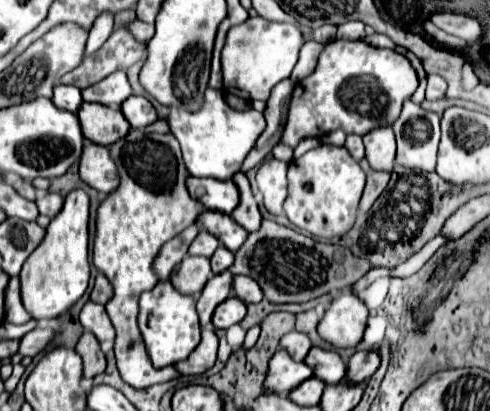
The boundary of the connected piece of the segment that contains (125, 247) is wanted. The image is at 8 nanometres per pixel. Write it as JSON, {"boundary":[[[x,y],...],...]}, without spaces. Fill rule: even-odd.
{"boundary":[[[131,130],[125,138],[111,144],[109,150],[119,168],[121,188],[111,192],[97,210],[93,264],[113,286],[113,298],[105,304],[105,310],[117,332],[117,368],[123,380],[133,388],[149,388],[153,384],[173,380],[179,374],[173,368],[153,368],[137,324],[139,294],[159,282],[153,262],[159,256],[161,246],[191,226],[201,216],[205,206],[189,196],[189,172],[183,164],[179,144],[171,134],[147,134],[143,130]]]}

